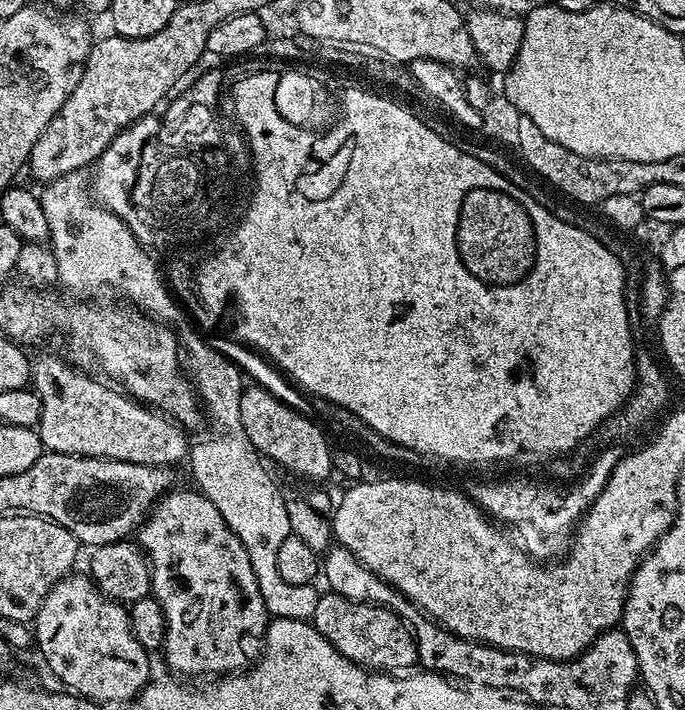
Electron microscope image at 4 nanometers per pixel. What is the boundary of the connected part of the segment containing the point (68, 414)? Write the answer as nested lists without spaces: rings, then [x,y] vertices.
[[[40,356],[32,360],[32,379],[30,384],[36,395],[40,398],[40,423],[38,425],[38,431],[41,445],[43,445],[47,451],[61,452],[62,454],[70,454],[71,456],[97,456],[98,458],[106,458],[107,460],[121,460],[122,462],[134,462],[135,464],[145,464],[146,466],[158,466],[159,468],[176,466],[176,463],[178,463],[180,459],[181,463],[181,461],[189,455],[190,440],[184,437],[187,436],[185,429],[181,428],[179,424],[169,420],[167,416],[141,404],[140,401],[133,400],[131,396],[125,394],[123,391],[117,390],[111,383],[105,382],[95,375],[93,375],[94,377],[87,376],[87,374],[84,373],[87,371],[73,366],[65,357],[64,360],[60,356]]]

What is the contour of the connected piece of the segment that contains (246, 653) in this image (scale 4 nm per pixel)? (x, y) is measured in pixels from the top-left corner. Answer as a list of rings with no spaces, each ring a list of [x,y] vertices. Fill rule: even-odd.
[[[173,490],[161,496],[138,529],[138,543],[152,567],[151,595],[164,612],[162,653],[165,662],[184,678],[216,678],[221,674],[235,674],[259,657],[270,617],[262,602],[262,590],[258,590],[258,578],[254,578],[254,566],[250,566],[246,546],[242,546],[238,534],[226,526],[226,518],[218,514],[218,506],[199,490],[191,491]]]

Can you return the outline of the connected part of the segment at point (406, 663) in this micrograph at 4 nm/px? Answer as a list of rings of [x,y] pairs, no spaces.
[[[328,590],[318,598],[318,607],[310,621],[317,630],[350,662],[360,668],[385,674],[400,674],[417,667],[416,640],[410,630],[390,609],[380,604],[350,602],[342,594]]]

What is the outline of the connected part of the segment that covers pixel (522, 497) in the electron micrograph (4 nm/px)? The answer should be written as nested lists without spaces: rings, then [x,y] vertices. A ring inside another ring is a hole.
[[[616,445],[606,447],[591,464],[590,473],[575,486],[574,490],[548,488],[544,484],[528,482],[524,478],[498,482],[484,482],[468,478],[460,486],[465,496],[474,501],[491,519],[499,523],[506,522],[514,526],[524,526],[526,534],[524,540],[527,546],[534,548],[538,545],[536,552],[534,551],[537,559],[544,562],[556,562],[565,558],[571,551],[580,520],[600,496],[614,466],[621,461],[621,458],[622,450],[619,450]]]

